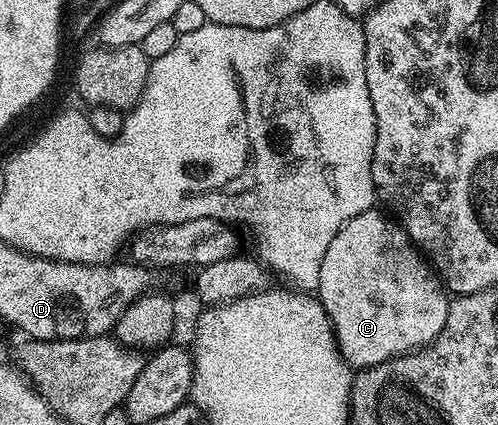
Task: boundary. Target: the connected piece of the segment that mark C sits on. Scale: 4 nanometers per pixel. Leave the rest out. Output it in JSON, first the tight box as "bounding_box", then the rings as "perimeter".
{"bounding_box":[317,208,449,368],"perimeter":[[[372,208],[355,216],[333,238],[320,268],[317,297],[325,308],[343,359],[352,368],[376,366],[413,350],[422,350],[445,328],[449,294],[407,231],[384,211]]]}

